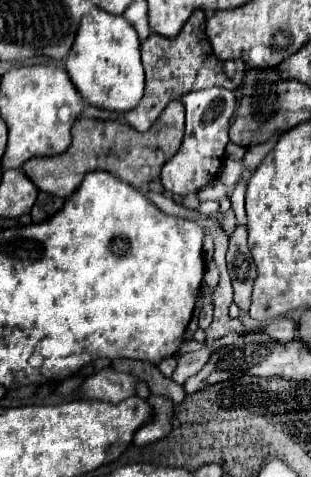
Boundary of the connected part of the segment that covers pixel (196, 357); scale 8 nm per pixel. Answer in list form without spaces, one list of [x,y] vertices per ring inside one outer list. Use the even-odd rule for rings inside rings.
[[[206,344],[206,346],[204,346],[202,350],[198,350],[198,352],[190,352],[190,354],[178,356],[178,366],[176,366],[176,370],[174,370],[174,374],[172,374],[170,378],[176,383],[183,385],[188,376],[196,374],[196,372],[208,362],[210,354],[212,354],[210,344]]]

